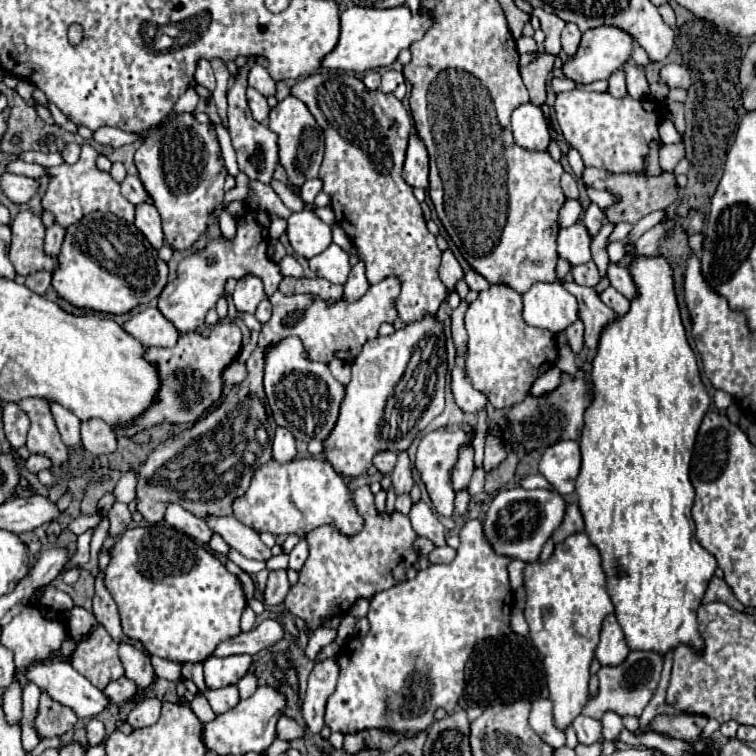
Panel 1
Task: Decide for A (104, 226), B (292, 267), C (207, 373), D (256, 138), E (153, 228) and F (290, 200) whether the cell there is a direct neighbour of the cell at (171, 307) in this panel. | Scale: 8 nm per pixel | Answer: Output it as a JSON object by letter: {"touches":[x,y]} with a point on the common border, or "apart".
{"A":{"touches":[161,291]},"B":{"touches":[280,270]},"C":{"touches":[189,331]},"D":{"touches":[261,182]},"E":"apart","F":{"touches":[281,199]}}

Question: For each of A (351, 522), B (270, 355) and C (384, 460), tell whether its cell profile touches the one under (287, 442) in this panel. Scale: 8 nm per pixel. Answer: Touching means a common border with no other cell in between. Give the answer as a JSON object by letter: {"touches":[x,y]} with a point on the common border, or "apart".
{"A":{"touches":[284,462]},"B":{"touches":[289,431]},"C":"apart"}

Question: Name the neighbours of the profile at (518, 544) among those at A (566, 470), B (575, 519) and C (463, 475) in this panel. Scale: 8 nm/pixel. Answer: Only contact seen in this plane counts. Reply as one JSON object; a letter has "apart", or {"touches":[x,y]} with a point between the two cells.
{"A":{"touches":[560,494]},"B":{"touches":[561,518]},"C":"apart"}

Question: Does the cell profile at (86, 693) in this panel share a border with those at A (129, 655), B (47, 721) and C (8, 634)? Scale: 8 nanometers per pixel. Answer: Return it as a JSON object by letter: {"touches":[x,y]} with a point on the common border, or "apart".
{"A":"apart","B":{"touches":[62,704]},"C":{"touches":[34,662]}}

